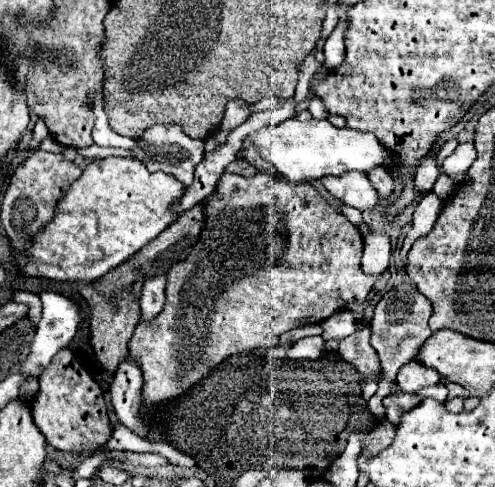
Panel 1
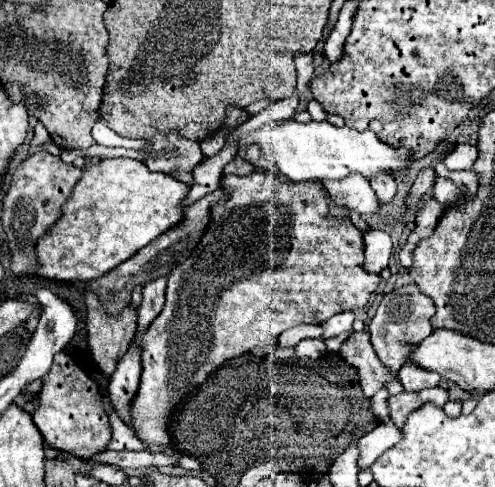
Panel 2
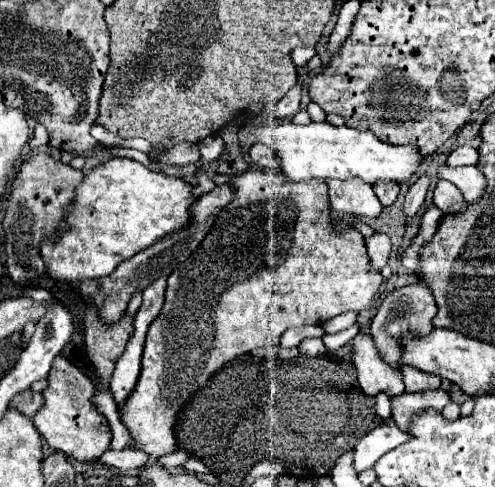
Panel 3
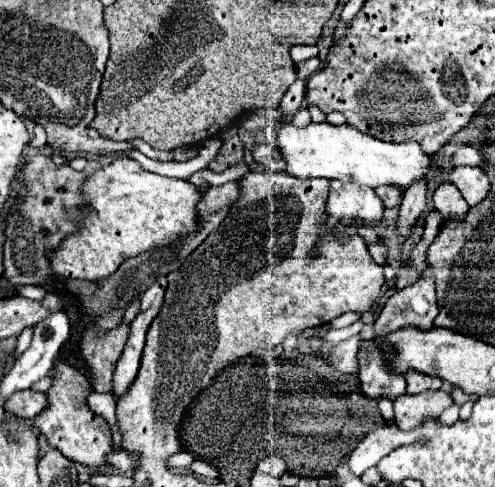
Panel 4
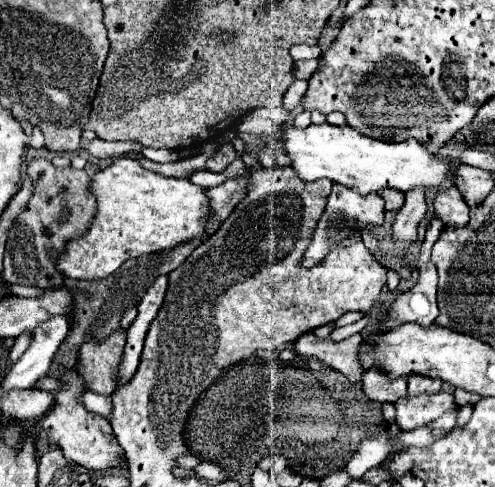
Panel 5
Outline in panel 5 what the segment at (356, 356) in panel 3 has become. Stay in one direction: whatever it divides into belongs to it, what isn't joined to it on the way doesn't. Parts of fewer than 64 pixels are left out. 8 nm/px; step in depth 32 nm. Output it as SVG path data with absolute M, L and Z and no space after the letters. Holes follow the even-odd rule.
M370 366L368 372L362 372L362 390L370 400L376 402L396 402L400 396L406 396L406 378L390 378L380 368Z

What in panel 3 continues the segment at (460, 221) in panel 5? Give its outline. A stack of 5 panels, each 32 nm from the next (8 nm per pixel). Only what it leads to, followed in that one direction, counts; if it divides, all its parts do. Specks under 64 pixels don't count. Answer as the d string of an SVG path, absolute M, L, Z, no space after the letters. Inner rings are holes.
M438 180L434 188L434 204L444 212L462 212L466 208L466 200L462 192L448 180Z

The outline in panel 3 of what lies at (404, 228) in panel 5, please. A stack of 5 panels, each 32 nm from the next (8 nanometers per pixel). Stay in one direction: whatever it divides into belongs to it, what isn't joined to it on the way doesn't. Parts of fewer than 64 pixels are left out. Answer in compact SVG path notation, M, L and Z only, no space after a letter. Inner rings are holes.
M422 174L422 176L410 186L410 190L408 190L408 194L406 194L406 202L404 202L404 212L406 212L406 216L418 214L418 210L422 208L424 200L426 200L428 188L430 188L430 176L428 176L428 174Z

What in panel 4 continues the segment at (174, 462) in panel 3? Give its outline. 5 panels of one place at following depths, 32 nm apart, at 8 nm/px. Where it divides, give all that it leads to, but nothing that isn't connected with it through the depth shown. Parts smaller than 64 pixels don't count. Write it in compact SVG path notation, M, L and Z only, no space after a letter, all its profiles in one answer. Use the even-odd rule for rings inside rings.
M178 452L178 454L174 454L174 456L168 458L168 462L170 462L168 466L170 466L170 468L186 468L192 460L194 460L192 454L188 454L188 452Z

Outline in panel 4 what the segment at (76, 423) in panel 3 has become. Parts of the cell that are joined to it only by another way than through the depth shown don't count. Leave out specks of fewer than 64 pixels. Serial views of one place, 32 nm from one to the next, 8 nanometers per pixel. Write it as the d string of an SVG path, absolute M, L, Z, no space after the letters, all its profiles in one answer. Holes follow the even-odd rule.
M58 358L52 372L52 386L46 392L48 406L34 418L34 426L38 428L40 434L46 436L48 444L60 450L66 458L86 464L86 466L104 466L106 454L114 450L112 432L110 432L108 422L90 410L86 398L92 392L94 390L88 378L82 372L78 372L78 368Z

